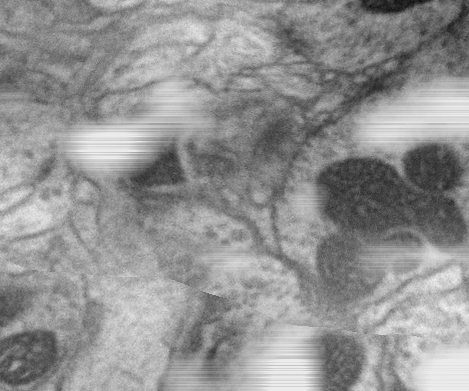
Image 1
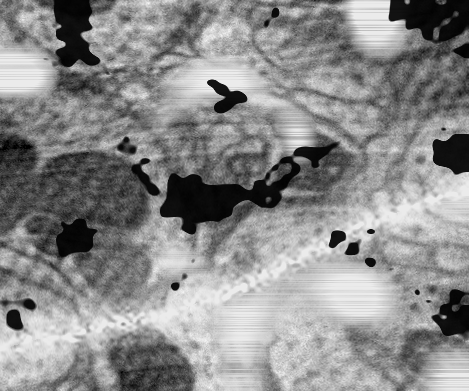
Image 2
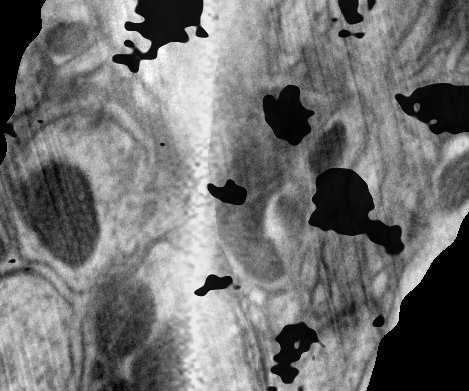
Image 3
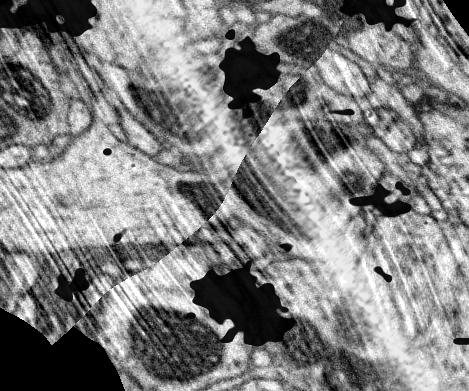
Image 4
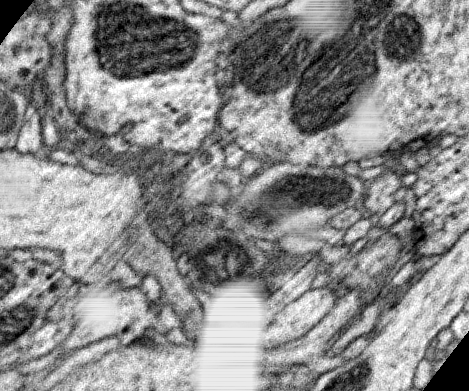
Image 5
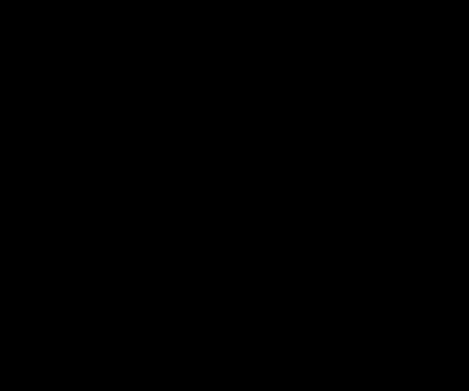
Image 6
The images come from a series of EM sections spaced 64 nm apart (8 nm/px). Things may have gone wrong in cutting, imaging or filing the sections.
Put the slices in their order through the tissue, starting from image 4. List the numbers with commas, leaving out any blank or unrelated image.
4, 3, 5, 1, 2

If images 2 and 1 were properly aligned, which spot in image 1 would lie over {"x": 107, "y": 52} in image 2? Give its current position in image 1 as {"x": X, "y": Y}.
{"x": 365, "y": 54}

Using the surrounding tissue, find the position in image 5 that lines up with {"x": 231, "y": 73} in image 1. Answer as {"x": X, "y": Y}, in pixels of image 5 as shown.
{"x": 348, "y": 253}

